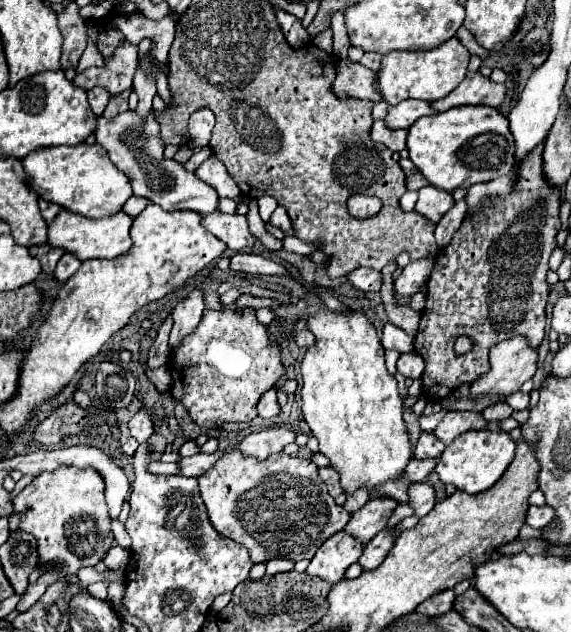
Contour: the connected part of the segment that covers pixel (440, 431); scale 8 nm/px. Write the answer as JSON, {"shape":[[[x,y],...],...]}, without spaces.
{"shape":[[[446,412],[440,424],[434,428],[436,438],[440,438],[446,446],[452,444],[456,436],[468,430],[484,430],[486,420],[478,412]]]}

